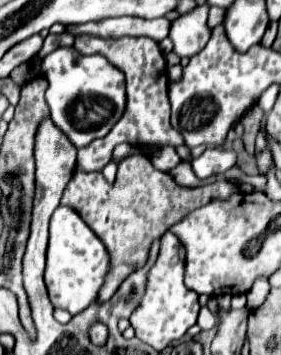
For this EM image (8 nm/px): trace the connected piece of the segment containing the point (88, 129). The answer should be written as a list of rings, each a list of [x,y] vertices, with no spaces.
[[[60,47],[60,49],[56,49],[44,57],[42,75],[50,83],[50,87],[46,89],[46,103],[50,107],[52,121],[58,129],[62,129],[68,135],[68,139],[78,149],[88,145],[90,141],[94,141],[98,137],[106,137],[110,133],[110,129],[120,121],[120,117],[126,111],[126,79],[124,79],[124,73],[118,67],[114,67],[106,57],[100,57],[100,55],[84,57],[84,55],[76,53],[74,47]]]

